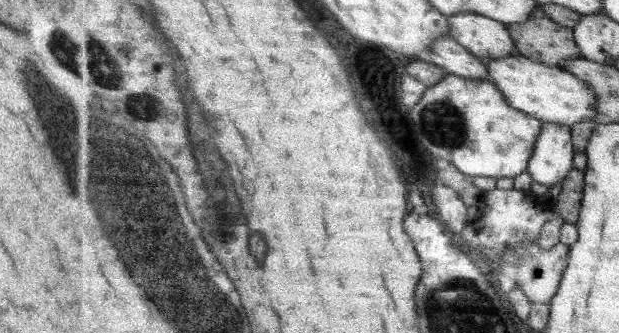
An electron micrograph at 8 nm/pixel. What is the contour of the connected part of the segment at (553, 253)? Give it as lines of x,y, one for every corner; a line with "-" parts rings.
521,242
516,247
511,247
502,257
509,266
517,269
516,283
526,295
535,302
550,303
557,295
563,273
569,264
571,246
560,242
552,249
543,249
541,246
529,242

